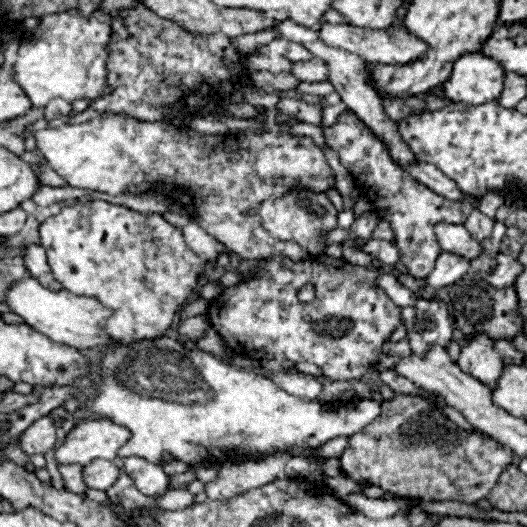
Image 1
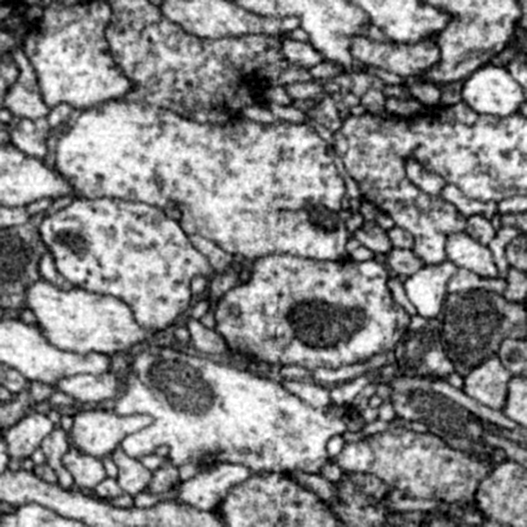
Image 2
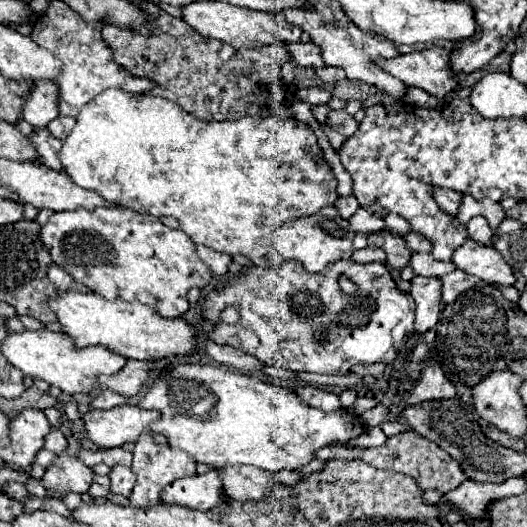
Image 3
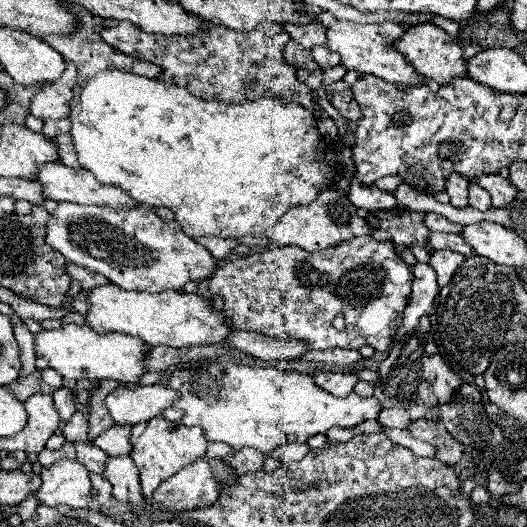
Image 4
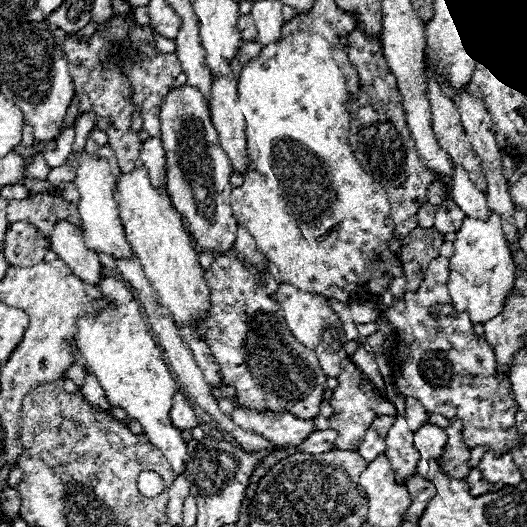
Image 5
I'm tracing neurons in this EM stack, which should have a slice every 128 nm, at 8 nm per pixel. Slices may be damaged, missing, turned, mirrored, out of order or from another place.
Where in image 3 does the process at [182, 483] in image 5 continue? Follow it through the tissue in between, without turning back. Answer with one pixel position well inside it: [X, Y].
[374, 437]

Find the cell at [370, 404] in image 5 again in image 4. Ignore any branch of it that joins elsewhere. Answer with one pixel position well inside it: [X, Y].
[406, 228]

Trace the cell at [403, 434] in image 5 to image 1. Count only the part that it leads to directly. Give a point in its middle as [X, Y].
[349, 74]

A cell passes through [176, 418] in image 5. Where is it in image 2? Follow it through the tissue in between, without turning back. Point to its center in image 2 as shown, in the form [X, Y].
[312, 394]

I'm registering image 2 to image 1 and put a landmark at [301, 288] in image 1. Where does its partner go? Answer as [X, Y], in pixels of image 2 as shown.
[300, 289]

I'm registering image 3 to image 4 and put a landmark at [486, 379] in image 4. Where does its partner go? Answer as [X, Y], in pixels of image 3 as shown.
[481, 408]

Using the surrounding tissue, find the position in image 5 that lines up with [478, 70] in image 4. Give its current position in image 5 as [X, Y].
[517, 352]

